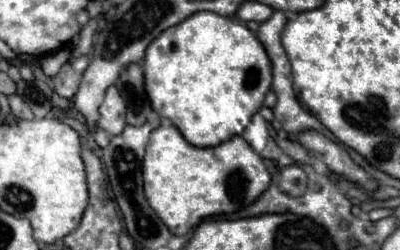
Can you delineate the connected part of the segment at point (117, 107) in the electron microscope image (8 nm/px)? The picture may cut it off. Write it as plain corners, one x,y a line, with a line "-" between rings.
109,87
105,99
99,107
99,127
109,135
119,135
125,129
125,101
121,99
117,87

